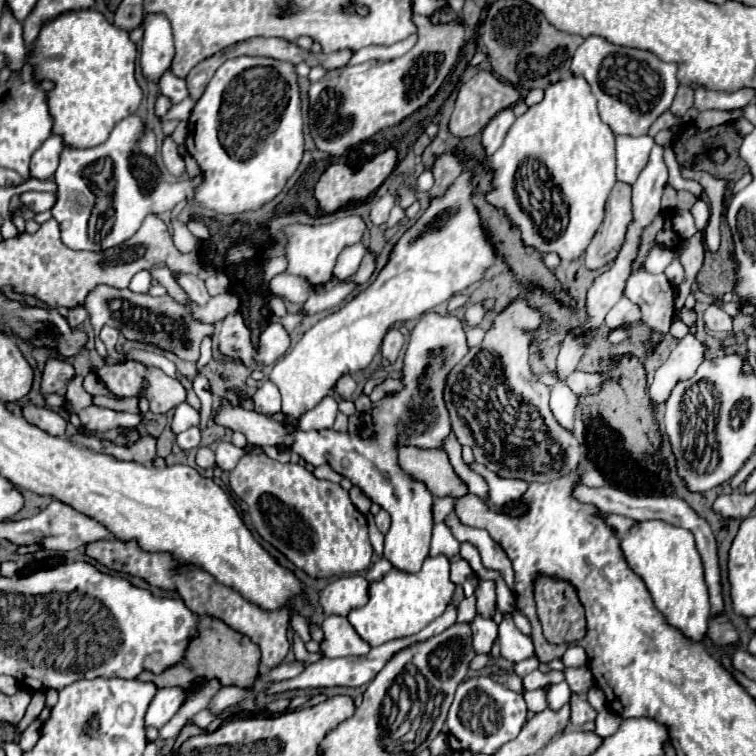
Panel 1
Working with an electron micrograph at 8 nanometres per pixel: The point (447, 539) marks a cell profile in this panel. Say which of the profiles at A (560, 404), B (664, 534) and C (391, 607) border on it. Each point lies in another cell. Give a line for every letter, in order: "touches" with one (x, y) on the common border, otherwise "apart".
A: apart
B: apart
C: touches (439, 554)

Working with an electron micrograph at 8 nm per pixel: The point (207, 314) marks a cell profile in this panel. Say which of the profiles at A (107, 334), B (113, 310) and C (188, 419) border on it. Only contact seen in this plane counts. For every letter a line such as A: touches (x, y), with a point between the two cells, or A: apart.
A: apart
B: touches (195, 318)
C: apart

